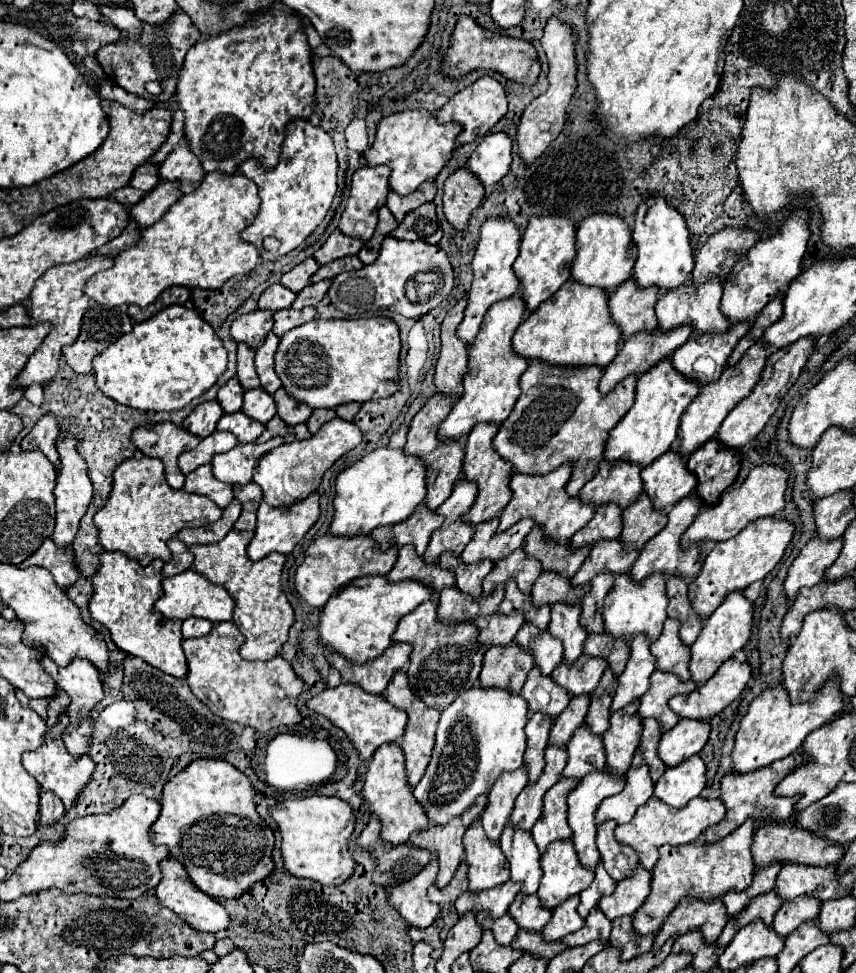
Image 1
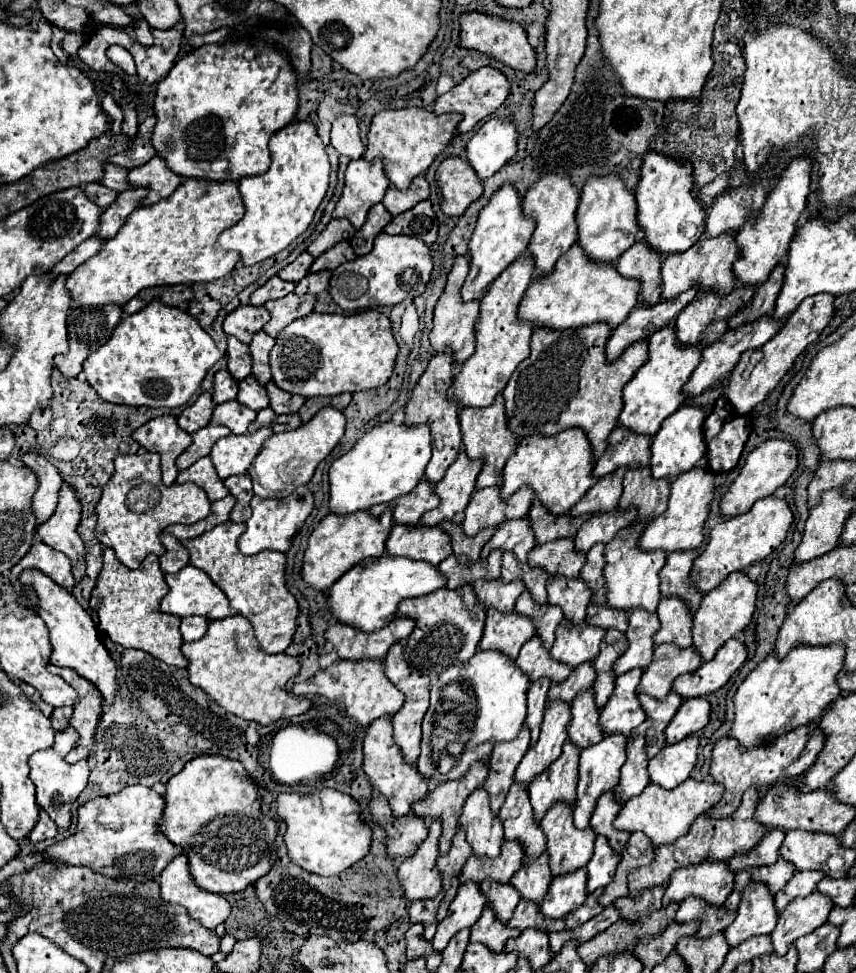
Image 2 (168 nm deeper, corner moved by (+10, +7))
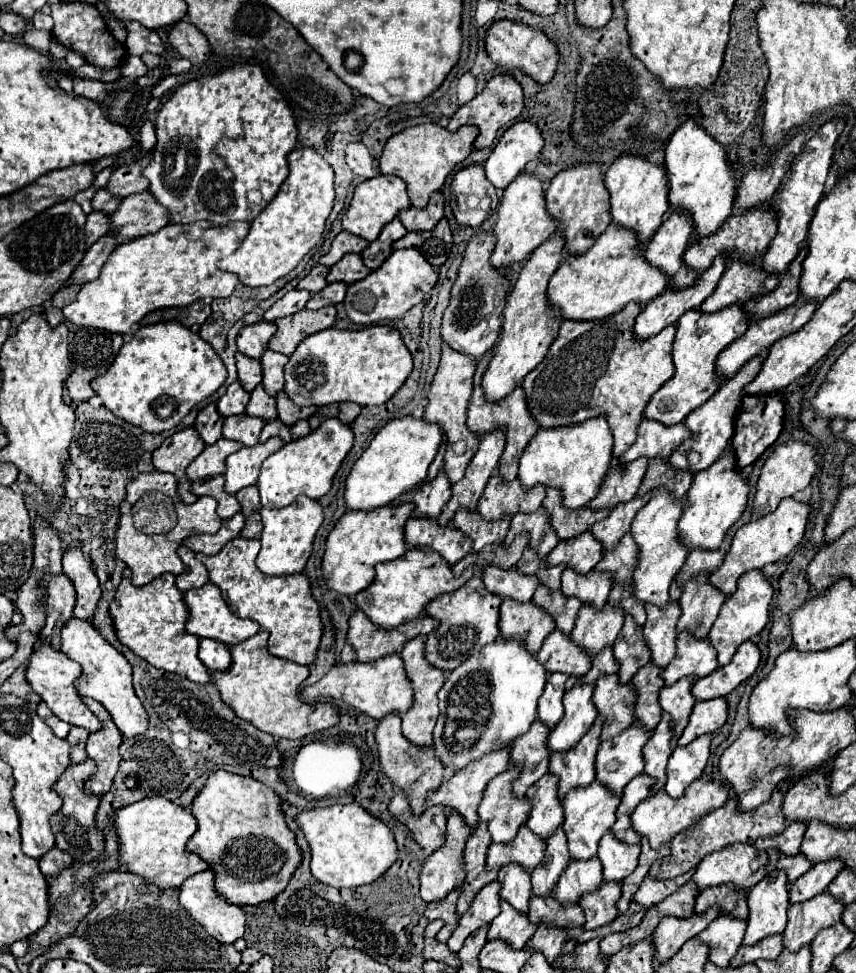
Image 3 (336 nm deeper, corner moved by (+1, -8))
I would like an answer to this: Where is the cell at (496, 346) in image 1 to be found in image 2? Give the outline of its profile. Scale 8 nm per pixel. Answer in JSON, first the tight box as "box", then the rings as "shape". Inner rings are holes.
{"box":[450,255,534,407],"shape":[[[522,255],[514,265],[508,265],[500,277],[490,285],[488,293],[480,301],[480,319],[476,323],[476,351],[464,361],[462,371],[456,375],[454,385],[450,387],[450,399],[460,403],[462,407],[486,407],[492,405],[494,397],[502,393],[508,377],[514,373],[520,361],[530,355],[530,337],[534,325],[530,321],[518,319],[518,305],[522,301],[524,291],[532,283],[532,257]]]}

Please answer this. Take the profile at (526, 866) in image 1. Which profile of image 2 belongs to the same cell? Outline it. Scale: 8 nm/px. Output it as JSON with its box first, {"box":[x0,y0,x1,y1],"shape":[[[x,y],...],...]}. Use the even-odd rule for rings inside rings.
{"box":[498,783,546,861],"shape":[[[514,783],[510,787],[510,793],[498,815],[504,823],[504,837],[516,839],[524,845],[524,859],[534,861],[540,857],[540,853],[546,849],[546,835],[540,823],[534,821],[528,789],[524,785]]]}

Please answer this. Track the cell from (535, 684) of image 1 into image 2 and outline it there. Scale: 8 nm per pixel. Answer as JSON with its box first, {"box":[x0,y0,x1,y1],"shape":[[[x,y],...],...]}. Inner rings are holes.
{"box":[516,637,572,683],"shape":[[[532,637],[530,641],[526,641],[526,645],[520,649],[520,655],[516,657],[516,663],[520,665],[520,669],[524,669],[530,681],[548,677],[550,681],[560,683],[572,671],[566,663],[560,663],[550,657],[550,651],[542,645],[540,637]]]}

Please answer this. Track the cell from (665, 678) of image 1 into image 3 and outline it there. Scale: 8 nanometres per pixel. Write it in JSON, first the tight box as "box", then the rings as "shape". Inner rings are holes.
{"box":[661,632,717,686],"shape":[[[681,632],[677,636],[677,652],[669,666],[661,672],[661,678],[665,680],[665,686],[669,686],[685,676],[709,676],[717,666],[715,650],[707,640],[695,640],[687,632]]]}

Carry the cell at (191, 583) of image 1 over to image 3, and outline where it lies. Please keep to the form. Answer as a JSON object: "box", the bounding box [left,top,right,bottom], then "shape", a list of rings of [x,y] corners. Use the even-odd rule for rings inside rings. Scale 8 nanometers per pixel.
{"box":[185,582,259,646],"shape":[[[211,582],[199,590],[185,592],[185,604],[189,608],[185,628],[187,628],[187,632],[191,632],[199,638],[213,638],[213,640],[219,640],[219,642],[225,642],[227,646],[231,646],[231,644],[243,642],[245,638],[251,638],[259,632],[259,624],[255,624],[253,620],[241,620],[229,610],[229,606],[225,604],[225,600],[221,596],[221,590]]]}

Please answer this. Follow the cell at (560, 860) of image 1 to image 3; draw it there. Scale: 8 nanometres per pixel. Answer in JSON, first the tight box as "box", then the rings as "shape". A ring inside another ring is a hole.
{"box":[563,780,619,862],"shape":[[[597,780],[591,786],[575,788],[573,792],[569,792],[565,796],[565,800],[563,800],[563,810],[565,810],[563,830],[567,834],[571,860],[585,862],[585,860],[595,858],[601,836],[605,836],[605,832],[609,832],[609,828],[613,826],[617,806],[619,806],[619,798],[615,794],[611,794],[609,790],[605,790],[605,786],[601,786]]]}

